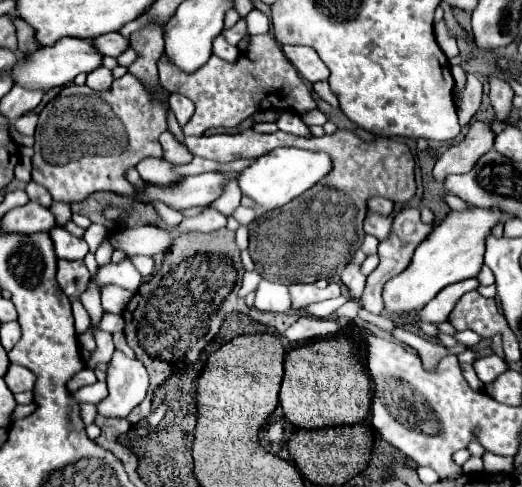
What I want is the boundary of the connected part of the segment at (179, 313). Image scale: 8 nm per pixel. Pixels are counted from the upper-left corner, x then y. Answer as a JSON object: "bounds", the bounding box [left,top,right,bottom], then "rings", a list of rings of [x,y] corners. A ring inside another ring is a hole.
{"bounds":[122,229,298,425],"rings":[[[220,229],[208,235],[184,233],[174,241],[172,253],[166,257],[162,271],[136,291],[128,303],[128,309],[122,311],[126,321],[124,333],[128,345],[150,373],[150,389],[146,399],[128,415],[132,425],[150,415],[152,393],[166,377],[180,371],[184,365],[198,361],[200,351],[218,333],[228,313],[246,313],[254,321],[272,327],[280,335],[284,335],[288,325],[298,319],[296,313],[262,313],[246,307],[236,293],[240,289],[242,275],[244,267],[240,261],[240,249],[234,241],[234,231]]]}

